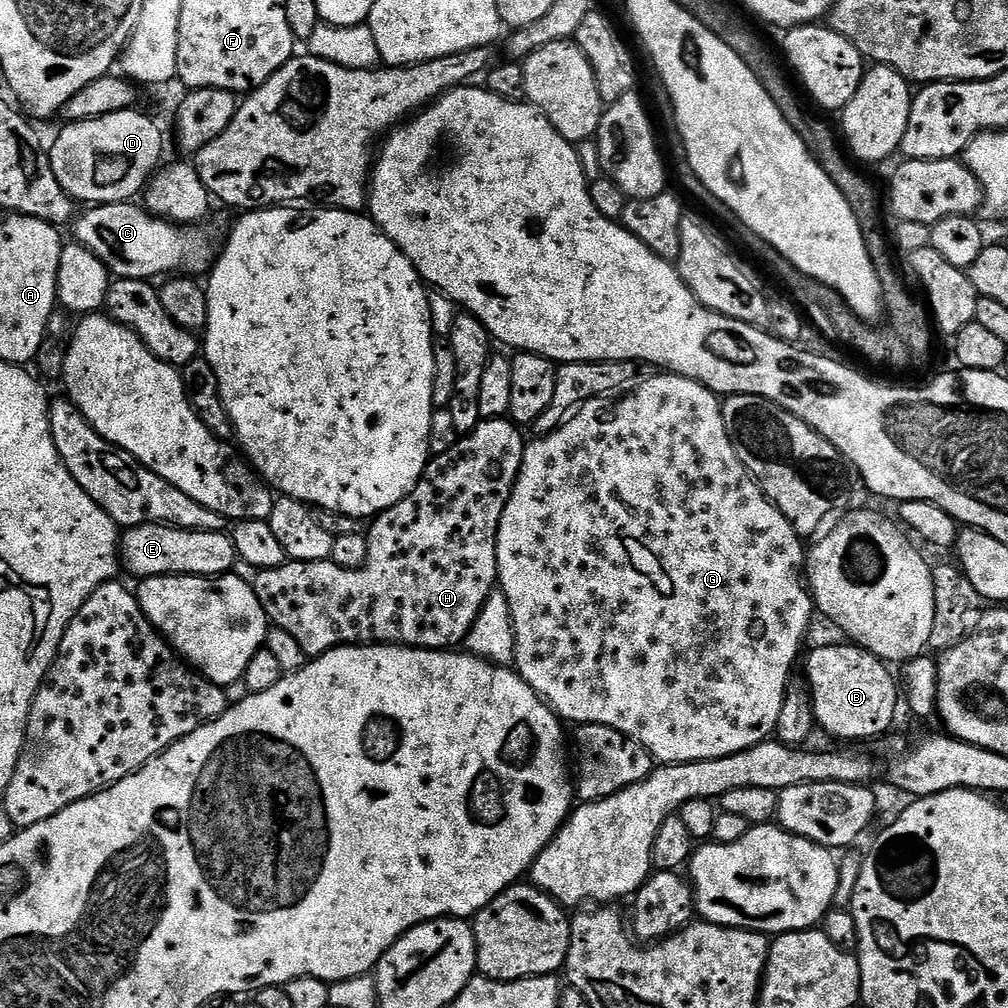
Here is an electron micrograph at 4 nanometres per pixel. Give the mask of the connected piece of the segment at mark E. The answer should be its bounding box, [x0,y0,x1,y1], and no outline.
[121,524,238,578]

